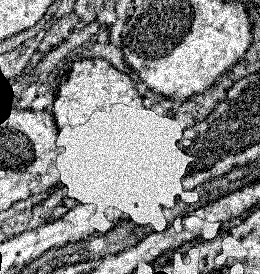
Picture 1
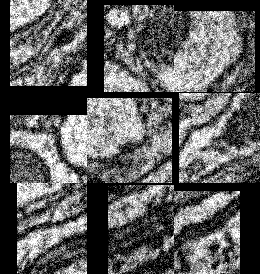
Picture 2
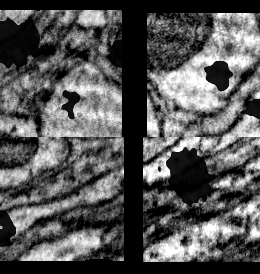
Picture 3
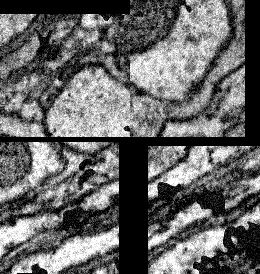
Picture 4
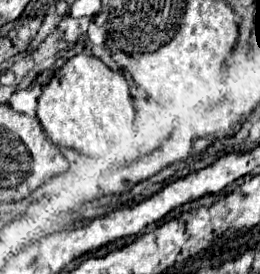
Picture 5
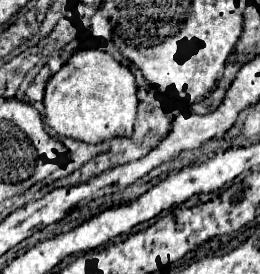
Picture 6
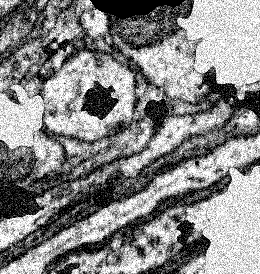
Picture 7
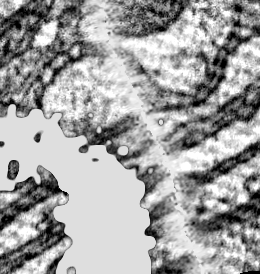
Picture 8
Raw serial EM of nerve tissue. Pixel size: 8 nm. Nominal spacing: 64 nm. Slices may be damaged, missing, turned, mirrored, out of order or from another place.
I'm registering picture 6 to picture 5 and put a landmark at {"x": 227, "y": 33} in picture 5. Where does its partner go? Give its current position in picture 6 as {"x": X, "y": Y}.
{"x": 234, "y": 27}

